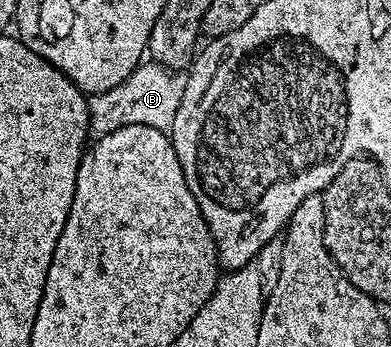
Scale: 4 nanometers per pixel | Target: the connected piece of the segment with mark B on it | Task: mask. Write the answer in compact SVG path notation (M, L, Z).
M153 61L143 62L132 74L124 77L124 81L116 85L116 89L108 89L87 98L89 134L101 137L116 133L116 129L124 129L128 125L148 125L152 129L169 133L172 121L176 121L176 109L180 109L185 88L185 74L162 67Z

